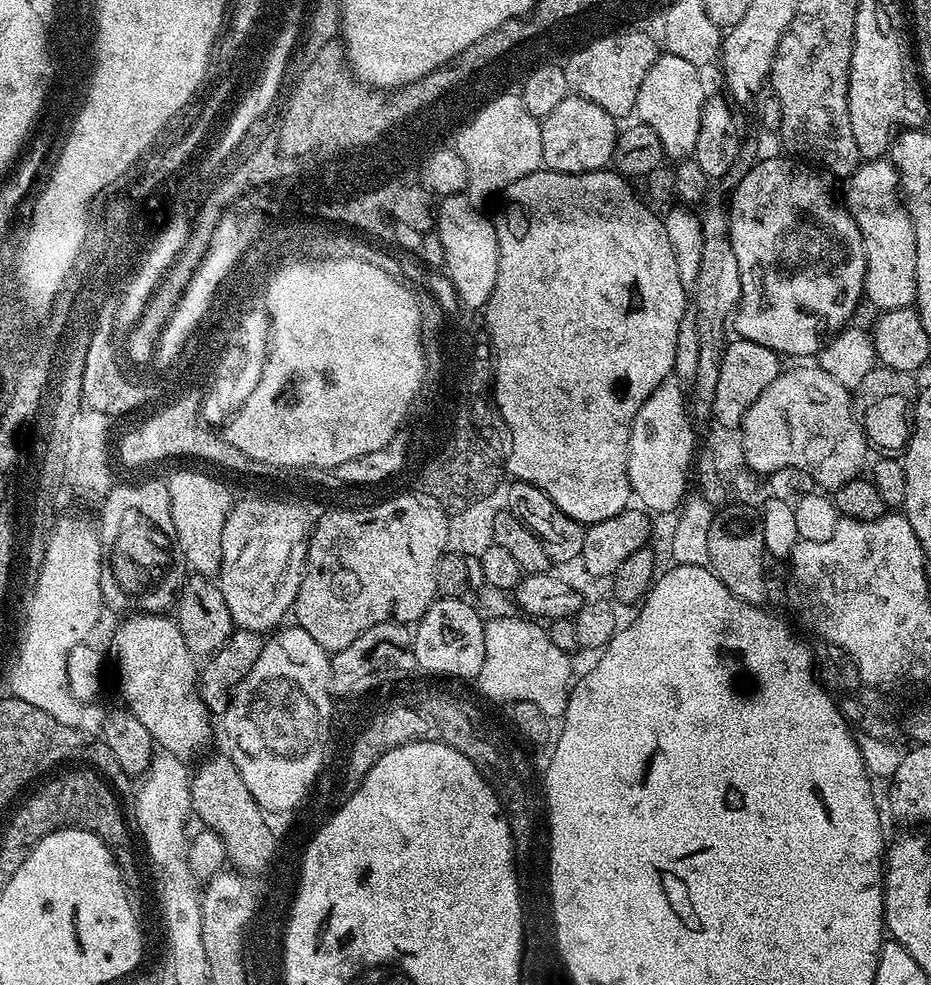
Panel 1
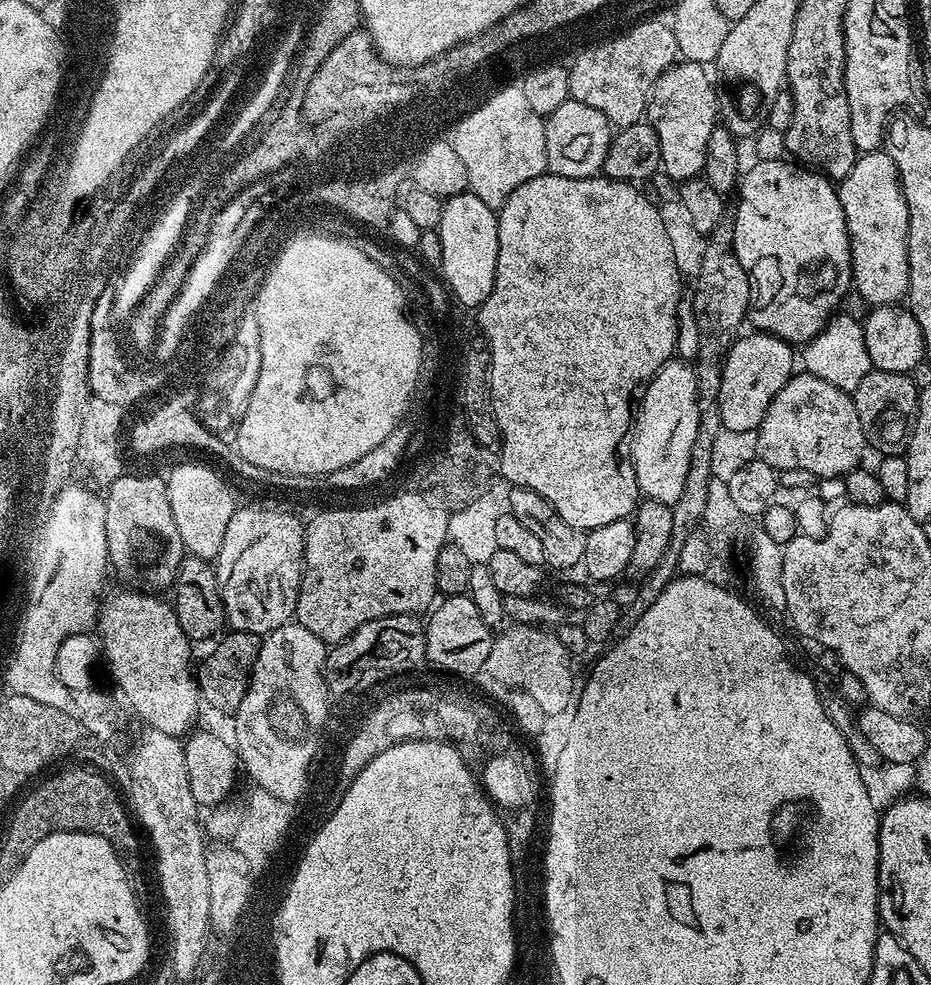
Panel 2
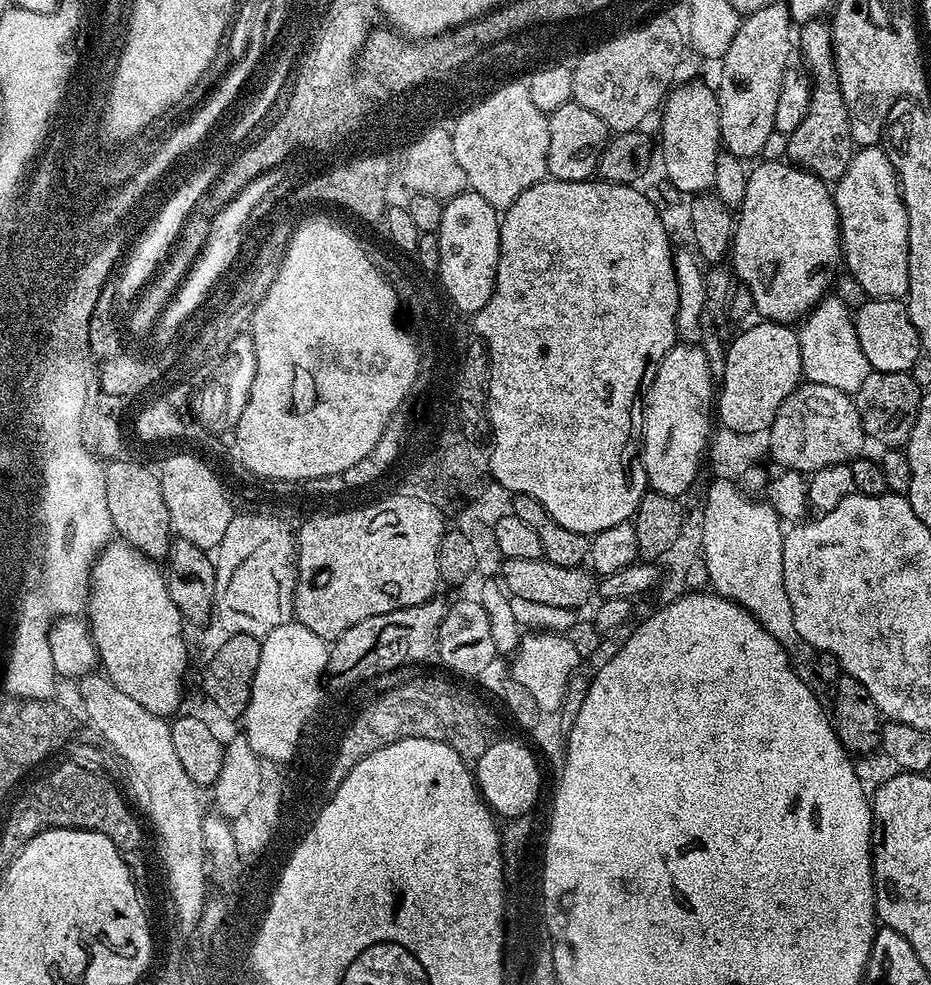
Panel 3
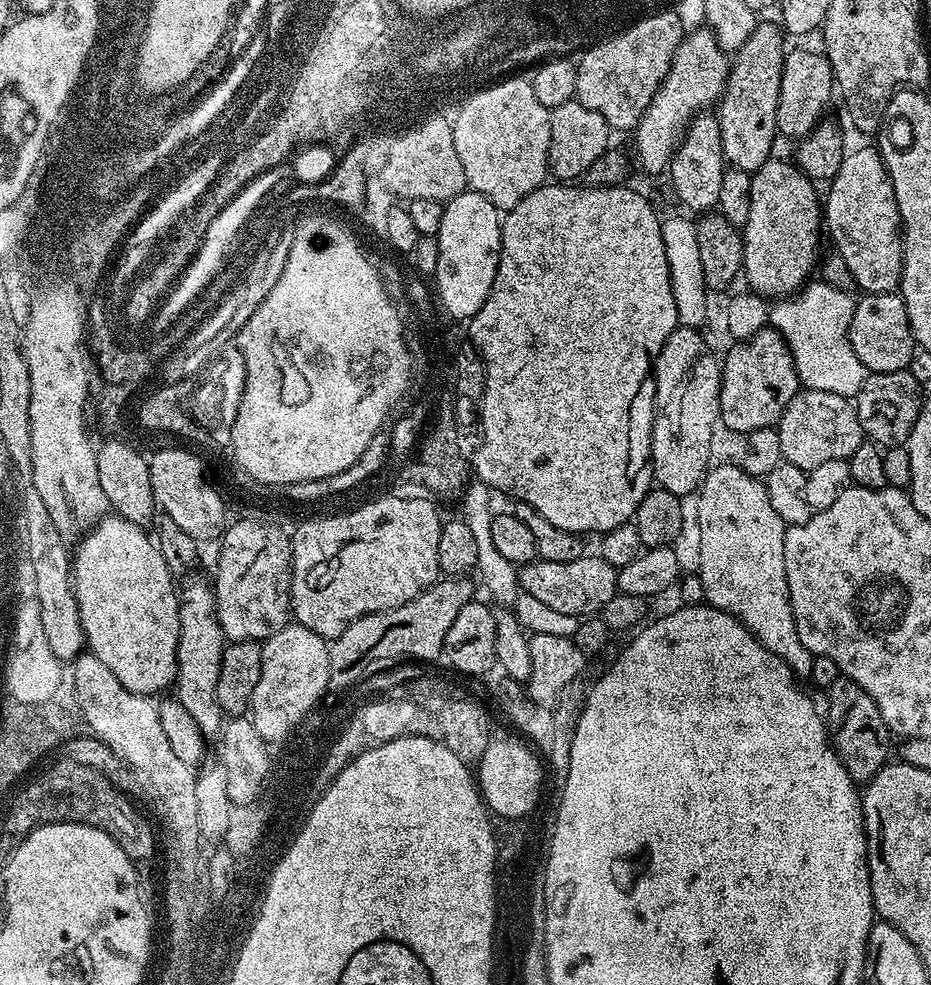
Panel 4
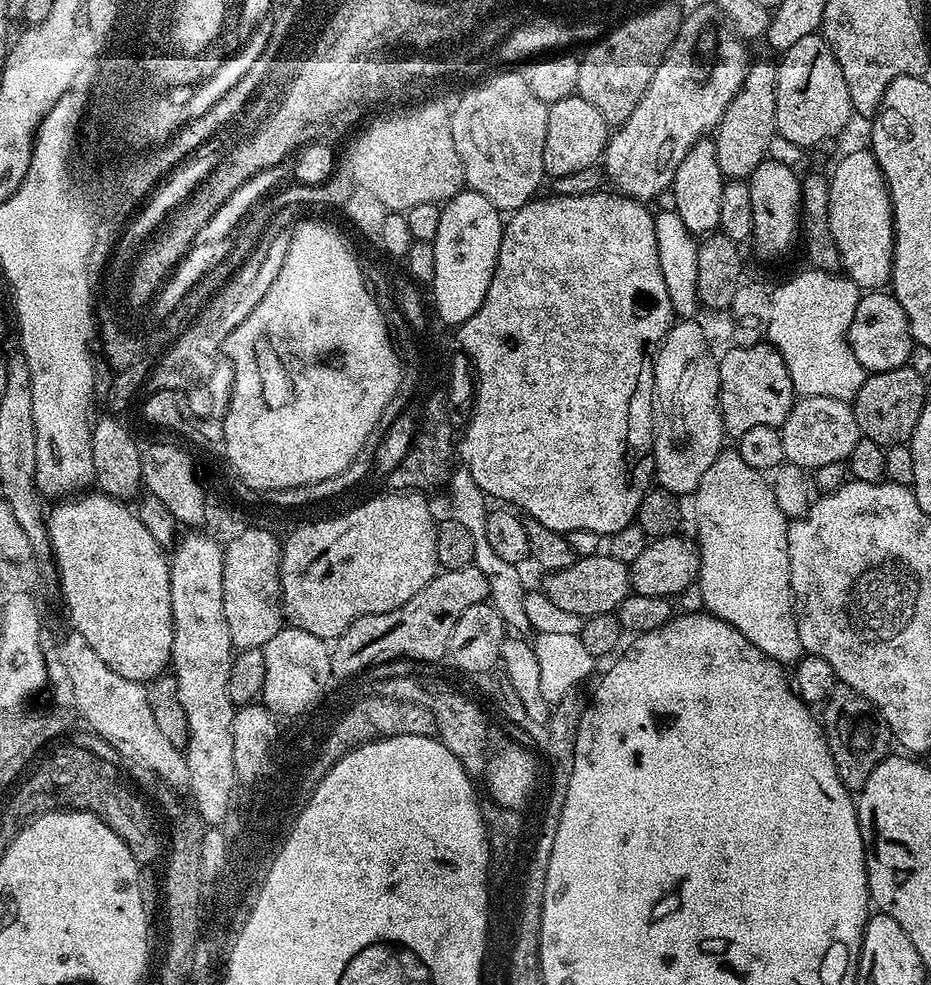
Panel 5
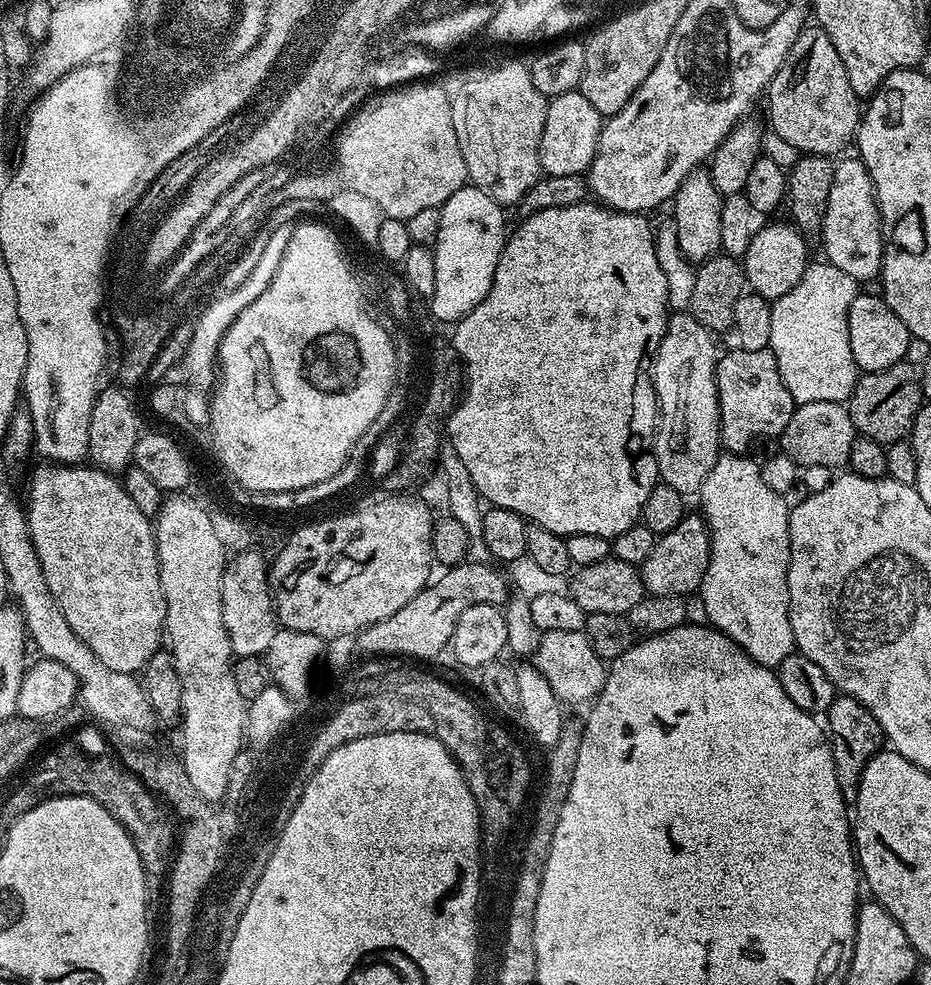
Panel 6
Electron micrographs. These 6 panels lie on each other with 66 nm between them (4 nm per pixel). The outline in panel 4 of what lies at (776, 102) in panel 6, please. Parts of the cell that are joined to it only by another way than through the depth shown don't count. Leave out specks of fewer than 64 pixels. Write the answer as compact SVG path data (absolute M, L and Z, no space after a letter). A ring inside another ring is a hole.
M791 49L785 55L778 111L775 114L776 130L779 135L793 138L806 136L823 119L822 114L832 96L834 98L835 73L827 57L819 51L816 52Z

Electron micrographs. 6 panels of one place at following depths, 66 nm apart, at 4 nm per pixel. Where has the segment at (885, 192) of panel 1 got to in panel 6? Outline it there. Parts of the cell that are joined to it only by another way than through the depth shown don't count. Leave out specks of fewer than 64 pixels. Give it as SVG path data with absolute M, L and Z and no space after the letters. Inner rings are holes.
M859 159L839 161L836 181L830 186L830 202L826 202L824 219L824 252L827 263L838 266L857 282L875 281L884 257L884 231L880 229L880 207L874 202L872 179Z

